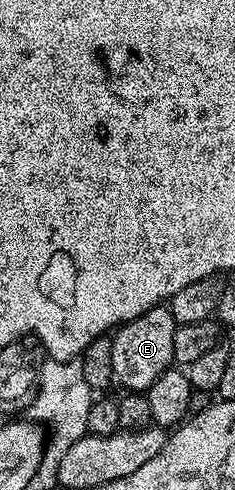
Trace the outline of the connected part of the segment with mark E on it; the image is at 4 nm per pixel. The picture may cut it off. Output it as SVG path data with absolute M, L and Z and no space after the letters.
M165 304L151 308L143 312L143 316L118 326L112 335L111 344L111 368L116 385L126 386L124 389L129 392L148 391L149 386L155 384L155 380L159 380L159 376L163 376L163 372L174 365L173 353L177 350L177 333L179 333L177 322L173 319L173 313L169 311L168 305Z

